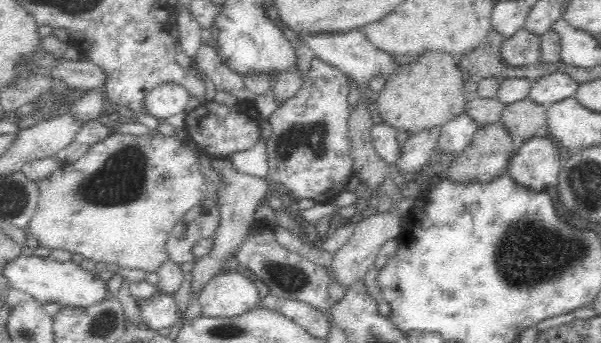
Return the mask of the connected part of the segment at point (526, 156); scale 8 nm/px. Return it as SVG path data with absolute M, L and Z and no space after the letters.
M535 134L516 146L511 157L507 171L511 173L514 181L530 189L544 189L557 183L562 160L560 160L560 143L552 136L536 136Z

